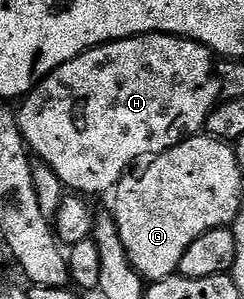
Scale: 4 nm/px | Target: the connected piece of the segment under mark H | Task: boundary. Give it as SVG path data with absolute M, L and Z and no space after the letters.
M153 32L143 36L133 36L127 40L114 40L111 44L102 44L99 48L89 48L86 52L81 52L76 58L64 62L55 72L49 72L42 79L42 82L35 86L21 101L22 108L17 109L18 125L26 140L26 147L43 165L50 167L55 172L60 182L71 193L85 194L87 197L94 198L97 192L109 193L113 190L131 166L145 161L147 158L158 156L162 152L167 152L169 148L176 146L181 140L186 140L189 136L197 136L205 129L206 120L210 116L211 110L220 100L217 87L212 86L215 76L216 57L214 53L203 44L197 44L194 40L189 40L183 36L169 36L163 32Z

